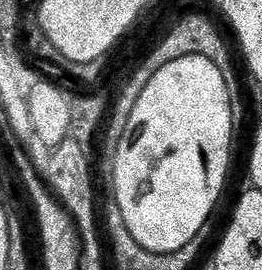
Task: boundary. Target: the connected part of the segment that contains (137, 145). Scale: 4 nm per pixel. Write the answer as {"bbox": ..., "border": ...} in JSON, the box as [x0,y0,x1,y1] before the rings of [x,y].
{"bbox":[113,56,231,252],"border":[[[185,56],[181,60],[173,60],[173,64],[165,64],[161,72],[145,84],[137,104],[133,104],[133,112],[129,116],[129,124],[125,124],[125,132],[119,141],[117,152],[113,156],[115,162],[115,194],[113,201],[121,208],[121,216],[125,216],[125,224],[129,232],[133,232],[133,240],[149,252],[177,252],[177,248],[185,248],[189,240],[200,237],[204,232],[203,225],[211,218],[211,213],[215,210],[215,205],[219,202],[219,197],[223,194],[223,189],[227,186],[227,173],[231,170],[231,101],[229,100],[229,88],[225,88],[225,76],[221,76],[221,68],[213,64],[213,60],[202,58],[201,56]]]}

